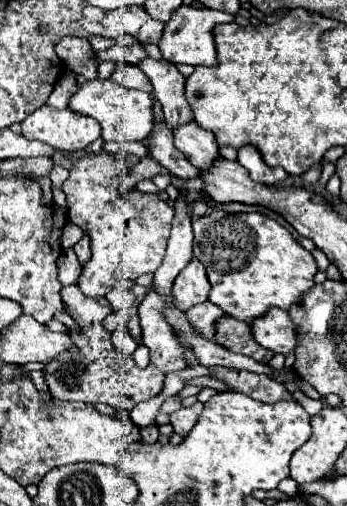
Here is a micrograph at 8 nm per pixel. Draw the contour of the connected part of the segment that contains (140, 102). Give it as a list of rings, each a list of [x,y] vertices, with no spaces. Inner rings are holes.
[[[87,80],[79,84],[79,90],[71,96],[69,108],[87,114],[95,118],[101,124],[101,136],[103,140],[115,140],[115,142],[143,142],[151,130],[153,130],[153,98],[147,92],[141,90],[129,90],[121,84],[115,84],[115,80]]]

